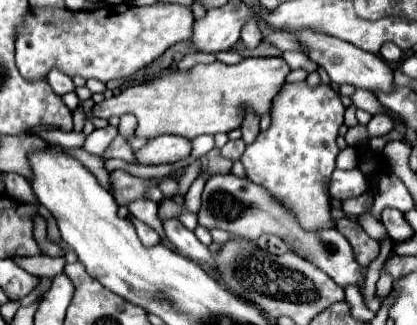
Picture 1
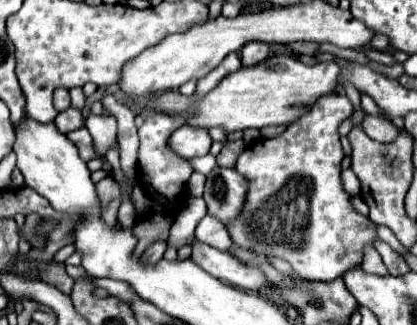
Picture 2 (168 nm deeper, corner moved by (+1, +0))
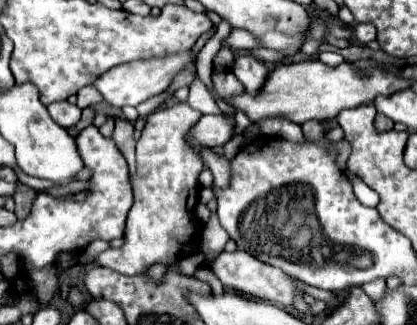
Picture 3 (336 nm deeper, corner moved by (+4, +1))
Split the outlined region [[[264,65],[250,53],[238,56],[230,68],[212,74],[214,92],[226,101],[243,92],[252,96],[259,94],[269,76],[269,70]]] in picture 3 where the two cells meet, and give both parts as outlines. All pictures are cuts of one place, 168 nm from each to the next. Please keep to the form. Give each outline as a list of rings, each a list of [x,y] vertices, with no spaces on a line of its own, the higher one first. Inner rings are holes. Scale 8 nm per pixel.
[[[247,53],[235,58],[230,69],[244,85],[245,92],[254,96],[259,94],[269,76],[269,70],[264,65],[261,60]]]
[[[230,68],[223,69],[222,72],[214,71],[211,79],[214,92],[222,100],[228,101],[228,99],[245,92],[244,85],[235,78]]]

